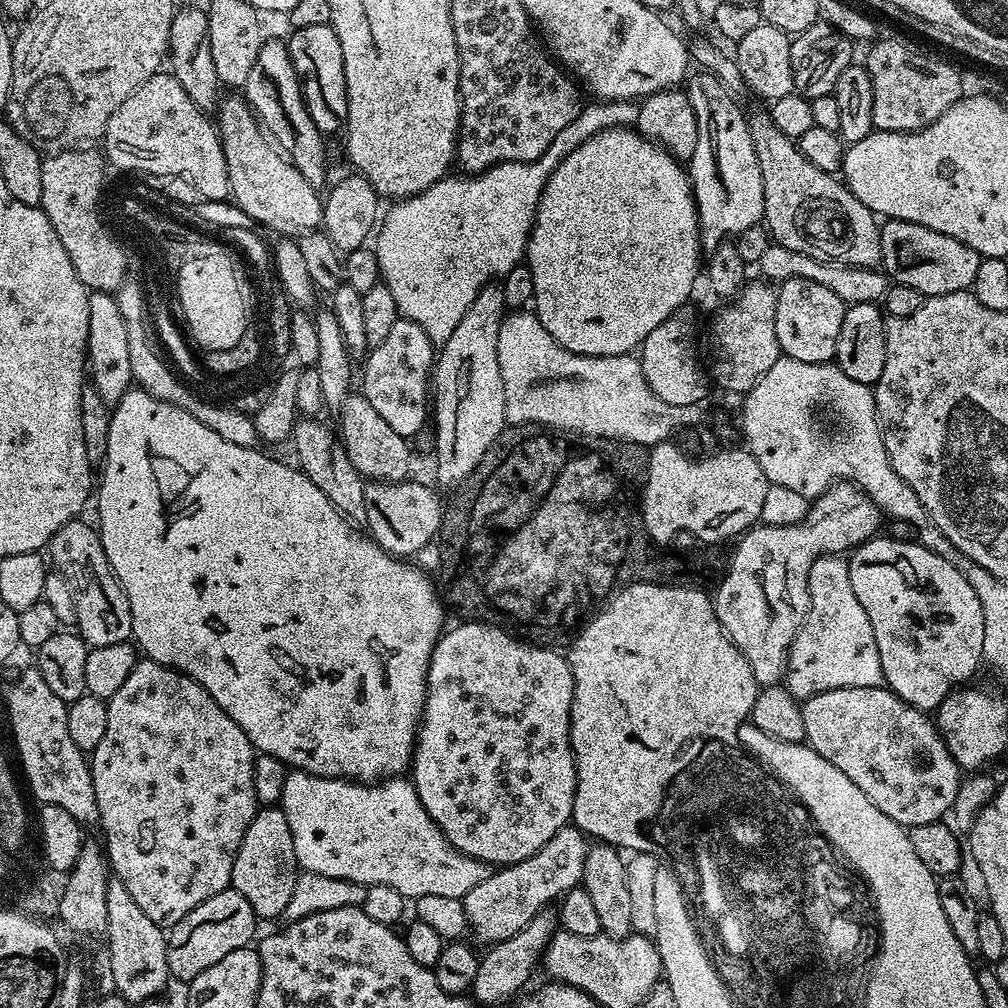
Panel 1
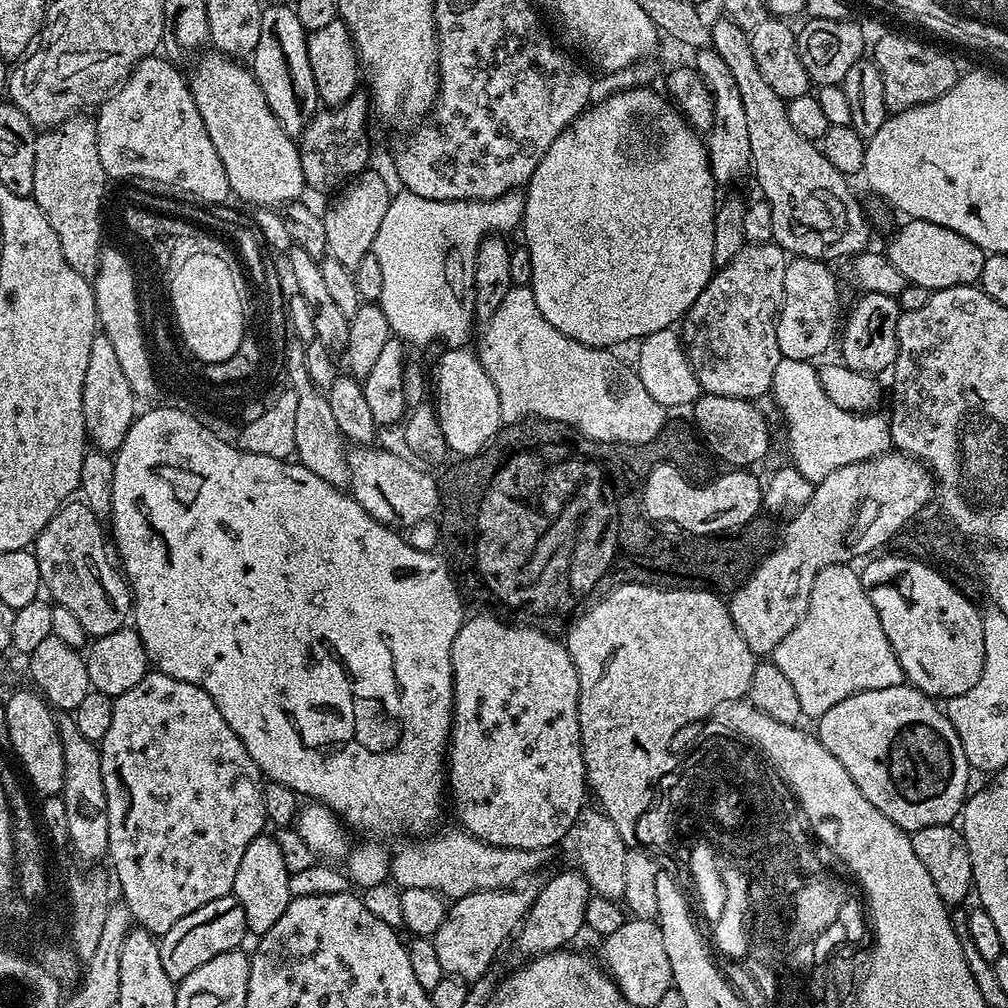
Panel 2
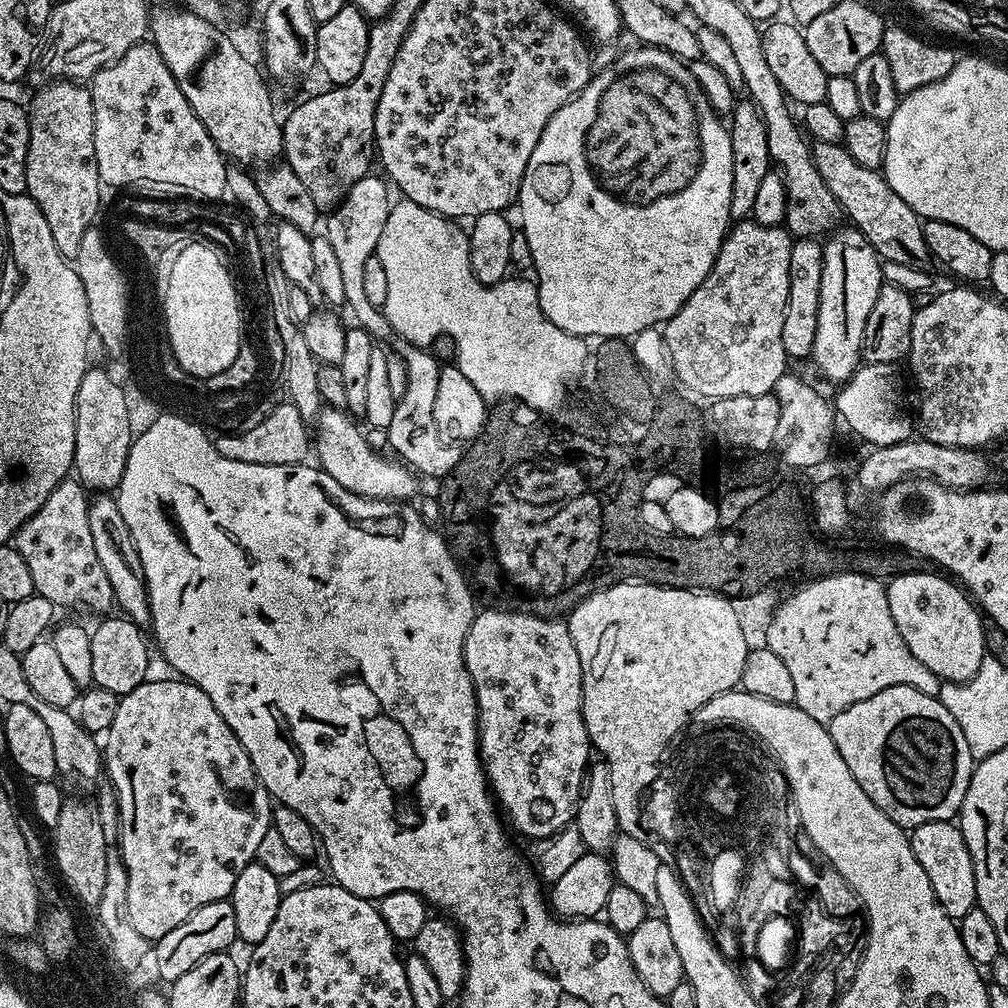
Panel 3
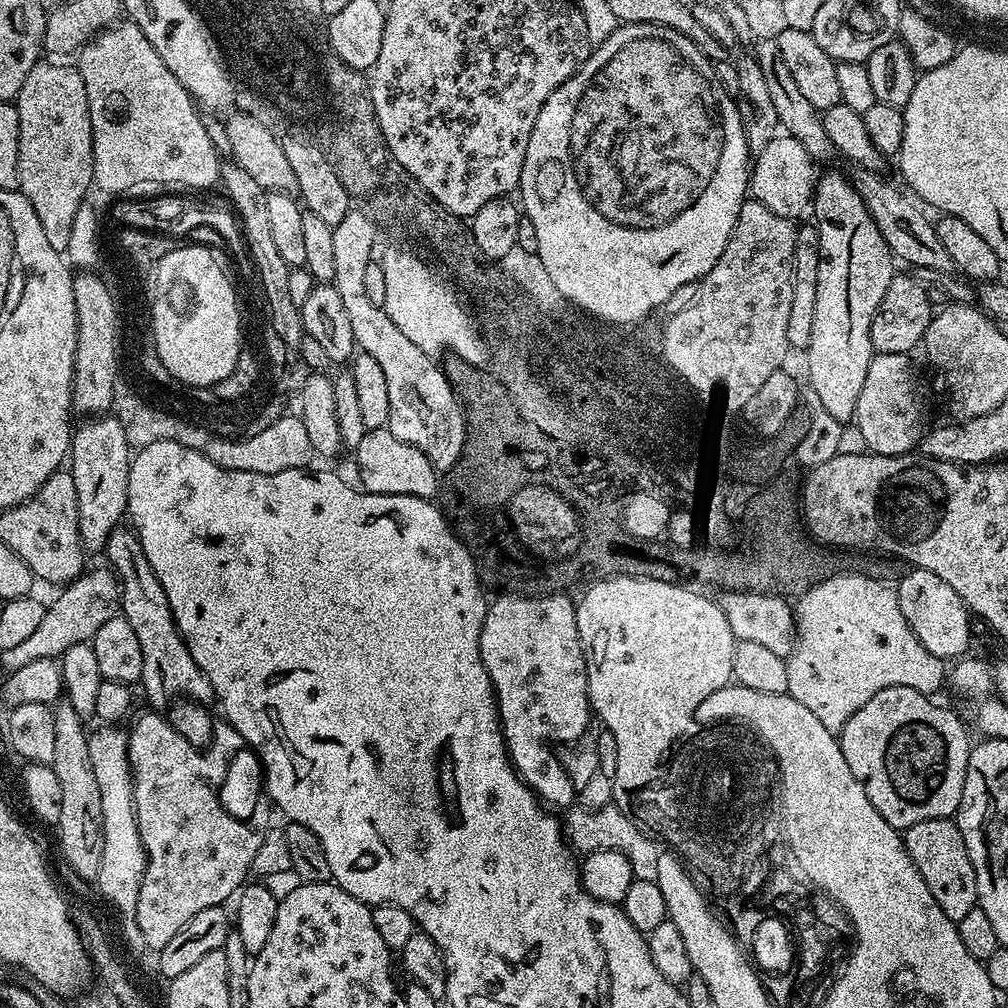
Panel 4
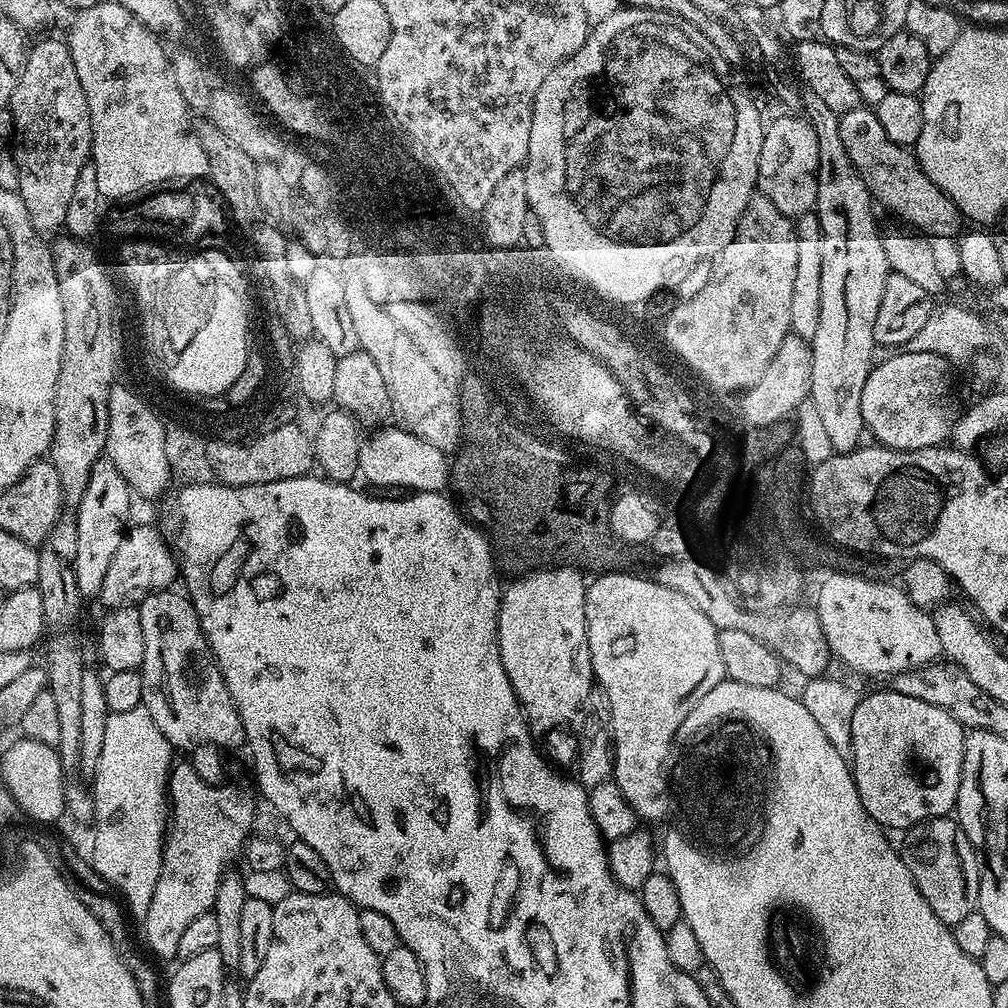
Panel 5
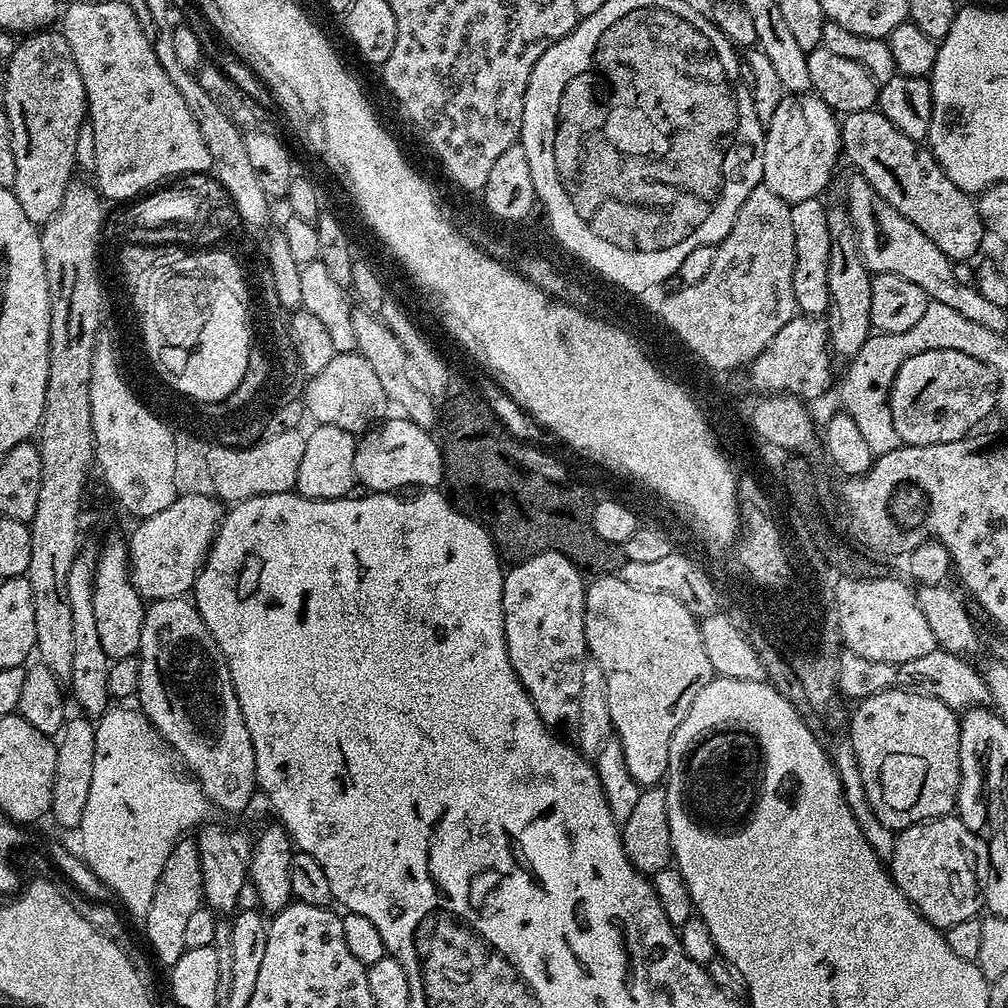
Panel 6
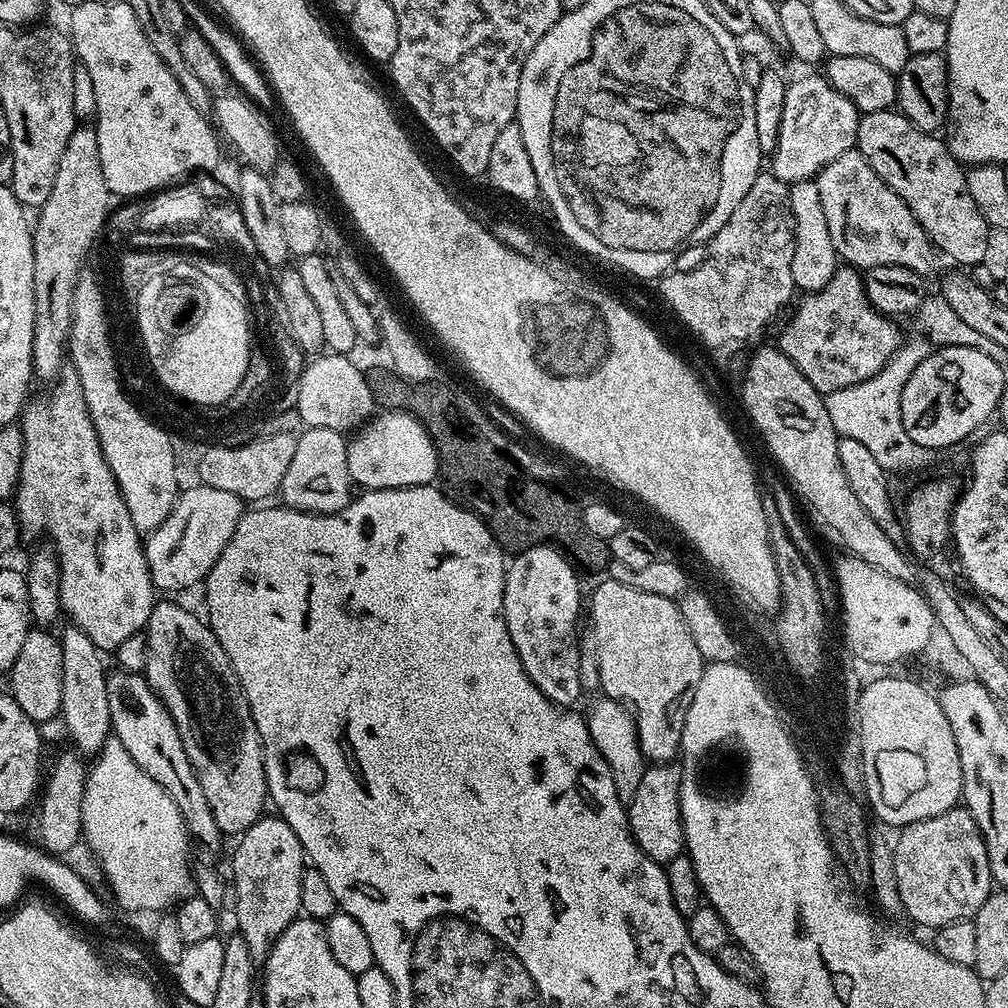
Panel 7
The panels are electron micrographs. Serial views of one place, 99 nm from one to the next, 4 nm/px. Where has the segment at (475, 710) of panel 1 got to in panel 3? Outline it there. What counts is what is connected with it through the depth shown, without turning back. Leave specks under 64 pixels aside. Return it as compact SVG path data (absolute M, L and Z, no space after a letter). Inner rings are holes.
M491 606L483 610L485 612L477 611L473 615L472 625L464 643L464 665L476 691L476 719L480 726L480 762L484 766L484 775L488 777L491 791L507 823L513 829L516 827L522 835L529 836L529 841L535 842L561 832L573 823L584 777L590 768L590 763L588 764L590 741L582 714L582 662L578 662L578 650L574 650L574 638L570 638L570 630L563 619L541 617L521 611L509 612Z

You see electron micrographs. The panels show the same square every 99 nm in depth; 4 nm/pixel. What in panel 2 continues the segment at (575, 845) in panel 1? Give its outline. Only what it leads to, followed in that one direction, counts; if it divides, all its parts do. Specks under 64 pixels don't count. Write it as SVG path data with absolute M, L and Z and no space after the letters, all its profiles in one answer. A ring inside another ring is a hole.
M524 886L499 888L485 892L471 892L461 900L447 905L444 921L430 937L438 963L445 976L465 982L475 982L487 977L492 959L500 952L504 943L524 922L524 916L532 904L533 893Z

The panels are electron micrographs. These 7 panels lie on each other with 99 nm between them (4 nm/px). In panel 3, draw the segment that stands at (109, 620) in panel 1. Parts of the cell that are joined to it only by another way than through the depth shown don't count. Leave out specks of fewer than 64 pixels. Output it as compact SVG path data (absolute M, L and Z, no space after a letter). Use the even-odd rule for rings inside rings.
M79 479L62 481L50 490L50 498L42 502L40 509L15 529L14 546L30 569L30 578L34 578L35 595L46 598L60 610L89 608L108 614L114 608L114 590L110 578L106 578L106 570L102 570L98 550L94 550L89 503L89 493Z

